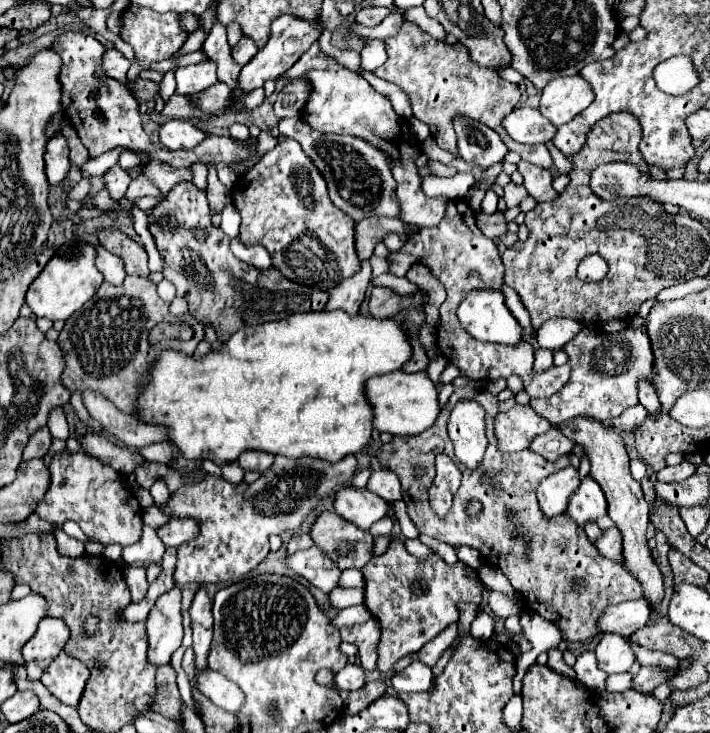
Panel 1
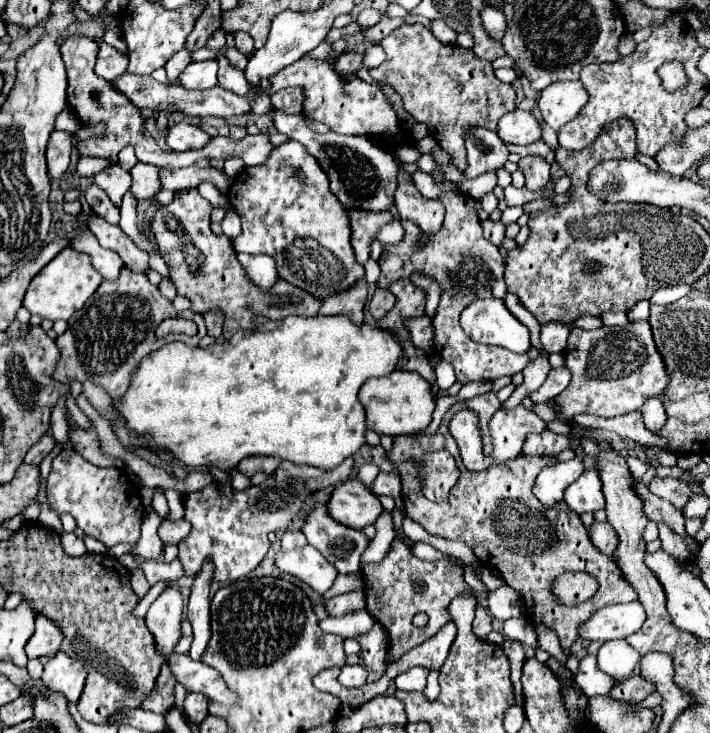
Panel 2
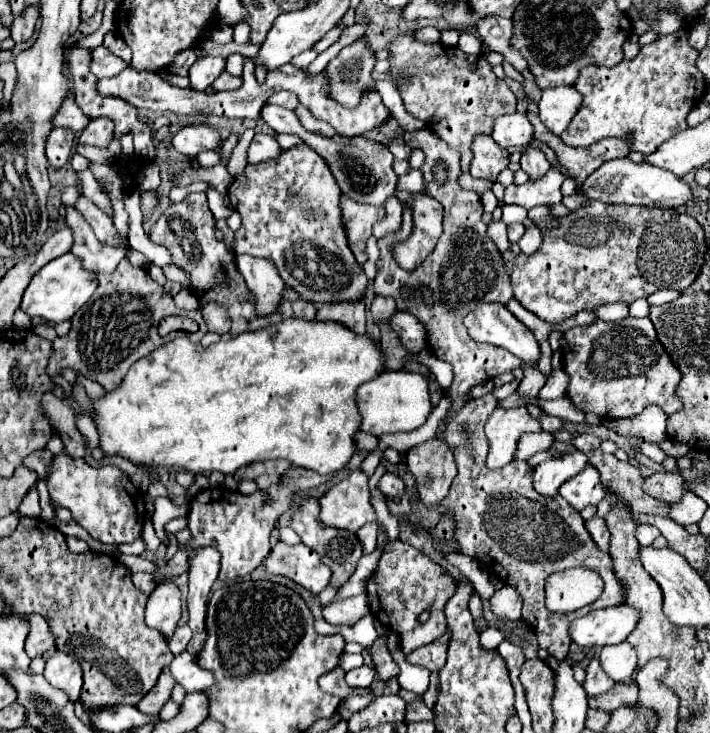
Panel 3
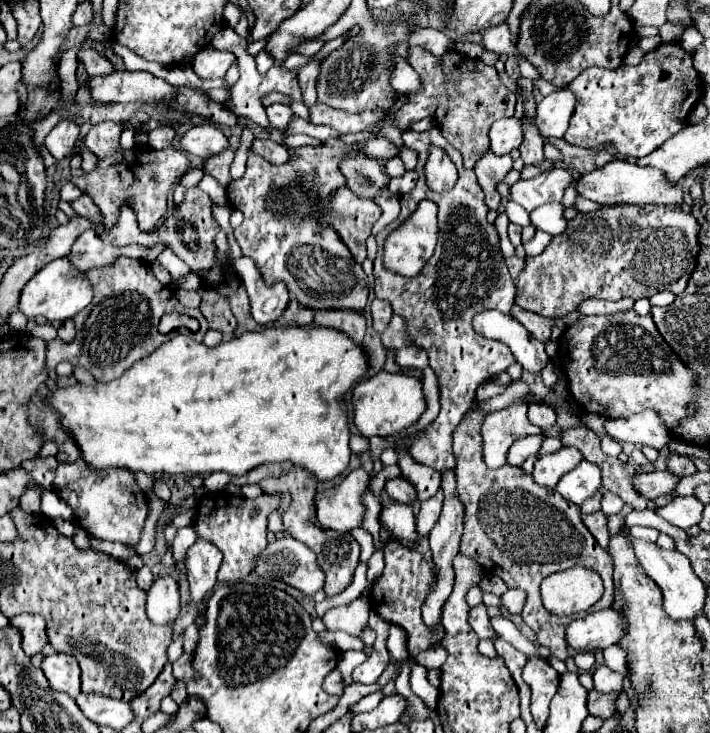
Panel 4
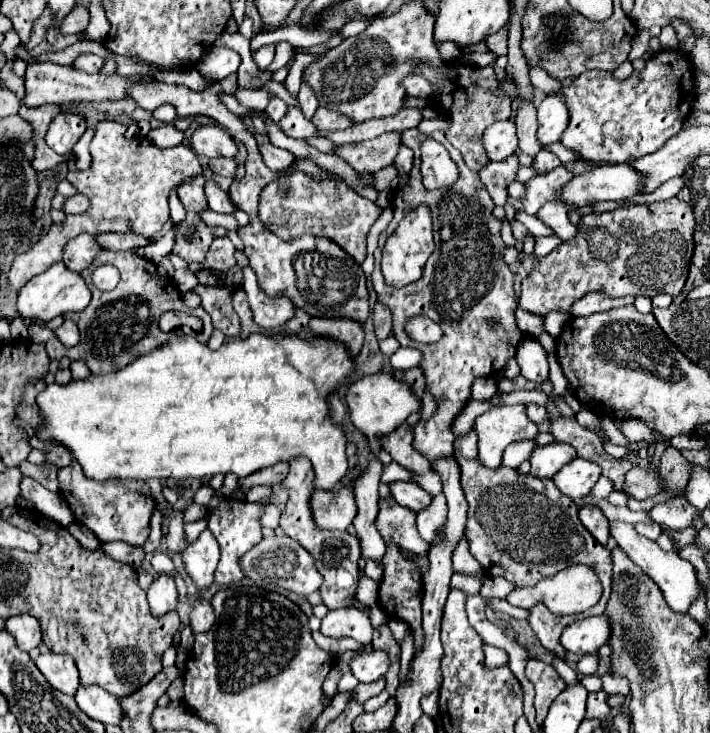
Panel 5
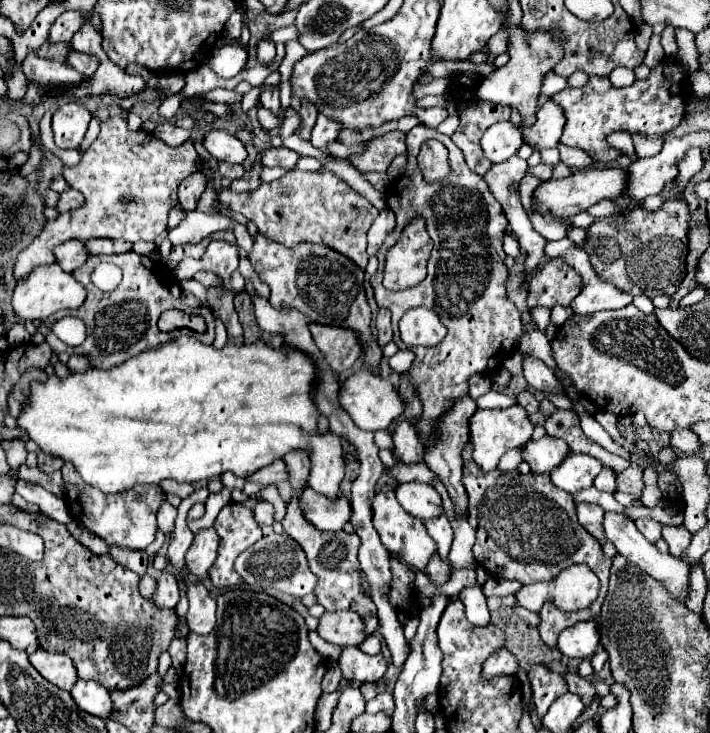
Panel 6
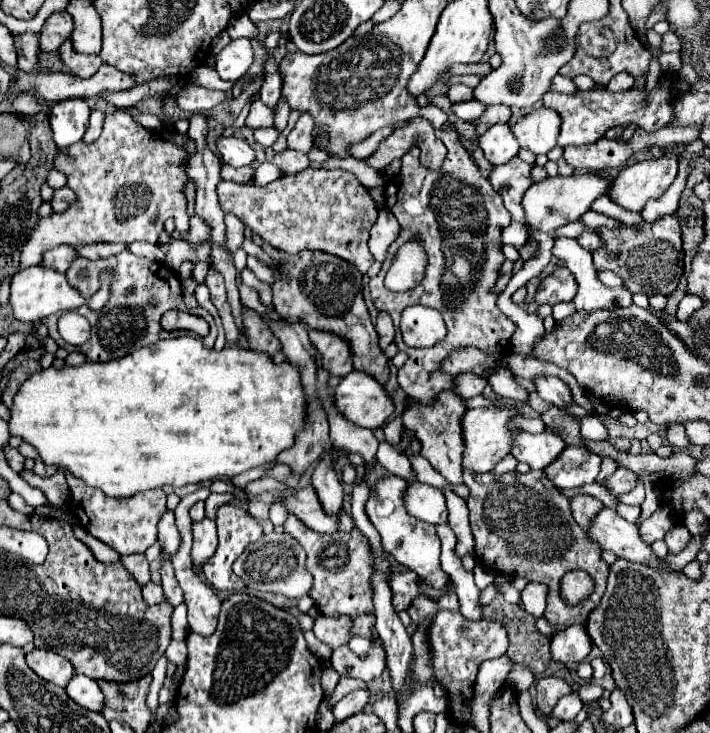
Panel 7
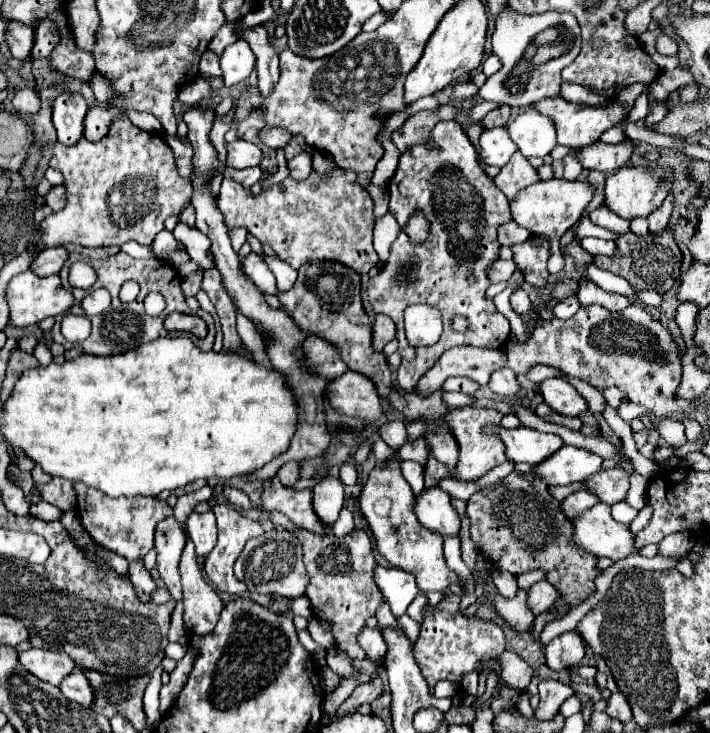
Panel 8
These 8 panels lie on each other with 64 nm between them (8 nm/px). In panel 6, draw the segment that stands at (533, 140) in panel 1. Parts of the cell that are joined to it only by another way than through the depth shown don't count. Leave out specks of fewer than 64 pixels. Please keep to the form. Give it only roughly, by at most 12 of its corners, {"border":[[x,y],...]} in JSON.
{"border":[[496,122],[480,144],[490,162],[504,162],[524,142],[512,122]]}

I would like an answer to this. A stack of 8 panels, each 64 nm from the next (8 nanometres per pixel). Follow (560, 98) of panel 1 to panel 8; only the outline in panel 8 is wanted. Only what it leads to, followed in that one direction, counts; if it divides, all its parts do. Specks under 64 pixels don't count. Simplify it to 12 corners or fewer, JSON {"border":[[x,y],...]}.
{"border":[[528,108],[508,132],[526,158],[556,146],[552,118]]}

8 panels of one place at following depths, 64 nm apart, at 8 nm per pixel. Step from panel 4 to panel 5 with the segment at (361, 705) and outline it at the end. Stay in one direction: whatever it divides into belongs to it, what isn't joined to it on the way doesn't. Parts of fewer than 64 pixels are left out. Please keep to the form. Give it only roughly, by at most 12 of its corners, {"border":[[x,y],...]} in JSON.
{"border":[[386,690],[364,702],[364,712],[374,712],[390,698]]}

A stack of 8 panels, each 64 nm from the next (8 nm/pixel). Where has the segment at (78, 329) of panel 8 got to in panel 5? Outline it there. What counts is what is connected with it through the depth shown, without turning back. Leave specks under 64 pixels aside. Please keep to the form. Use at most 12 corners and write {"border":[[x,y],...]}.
{"border":[[64,320],[56,328],[56,336],[64,346],[74,346],[80,340],[78,326]]}

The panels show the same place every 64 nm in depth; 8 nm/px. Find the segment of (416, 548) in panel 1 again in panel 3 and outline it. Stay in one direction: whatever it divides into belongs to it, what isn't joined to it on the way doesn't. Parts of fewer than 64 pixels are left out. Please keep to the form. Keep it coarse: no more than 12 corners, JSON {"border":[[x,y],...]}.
{"border":[[461,553],[445,559],[459,568],[475,591],[490,600],[495,592],[487,570]]}

